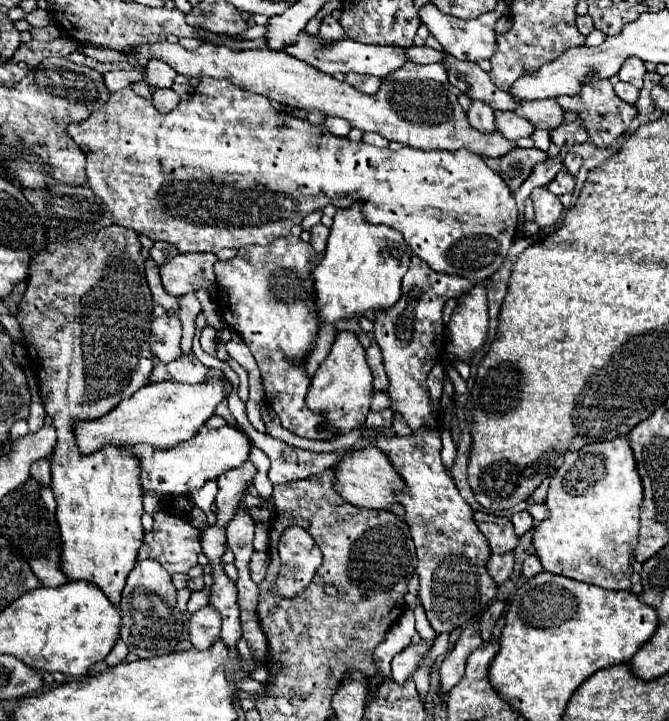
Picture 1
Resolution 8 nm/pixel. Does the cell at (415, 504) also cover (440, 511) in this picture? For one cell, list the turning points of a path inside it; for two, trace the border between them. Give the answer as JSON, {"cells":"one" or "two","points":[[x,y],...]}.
{"cells":"one","points":[[429,502]]}

